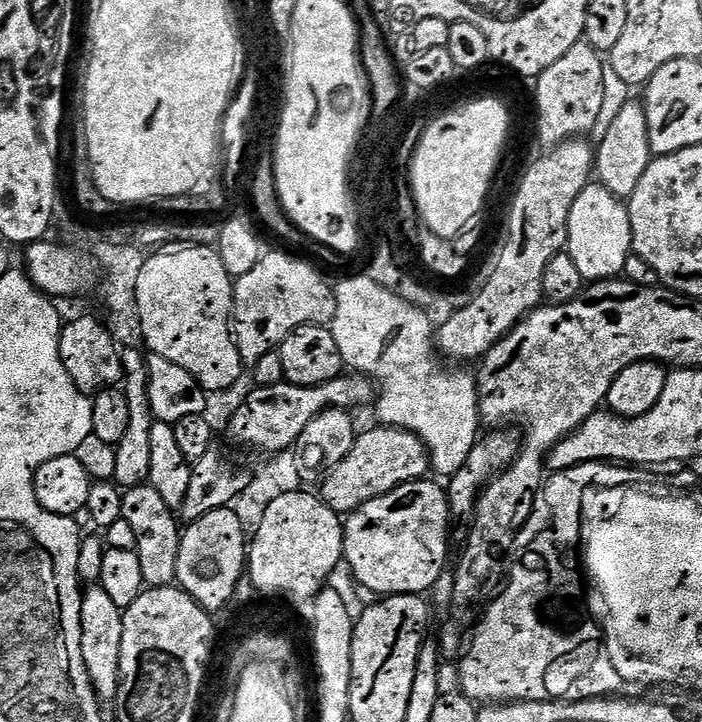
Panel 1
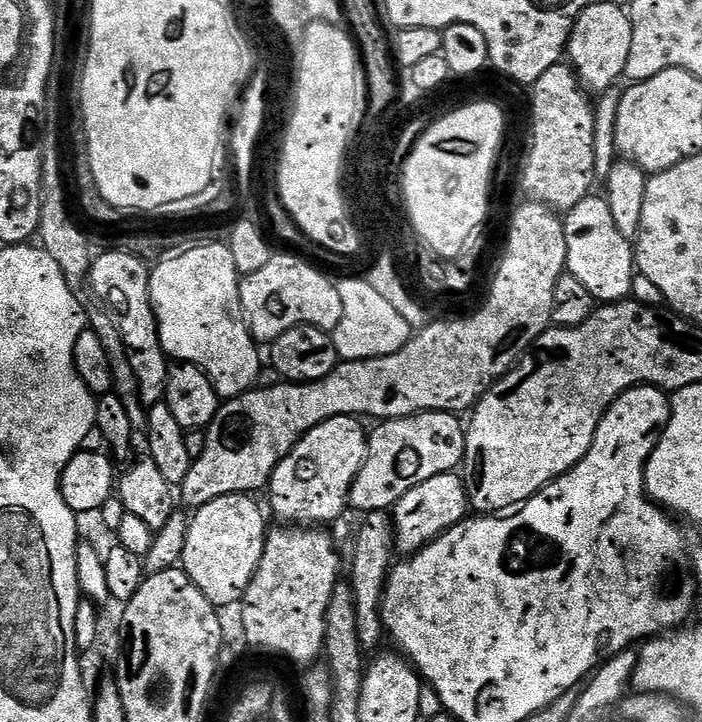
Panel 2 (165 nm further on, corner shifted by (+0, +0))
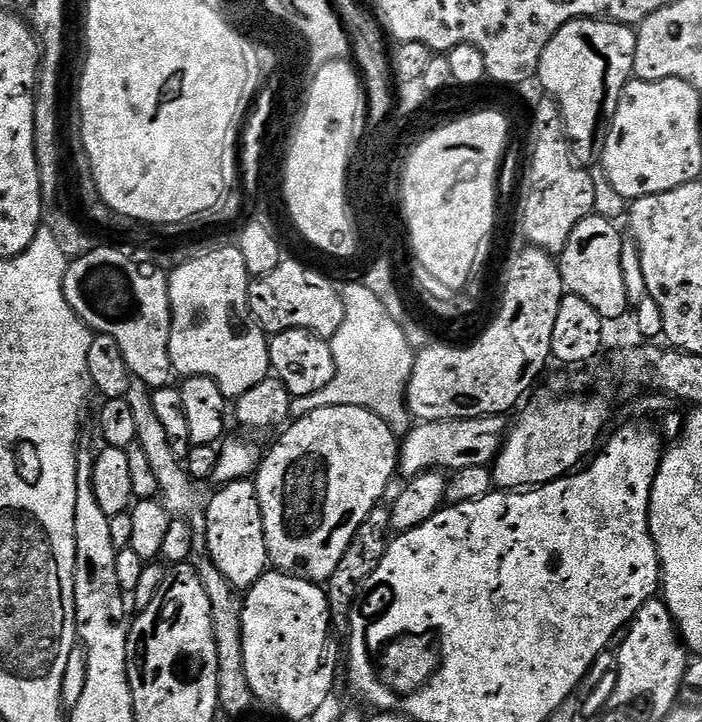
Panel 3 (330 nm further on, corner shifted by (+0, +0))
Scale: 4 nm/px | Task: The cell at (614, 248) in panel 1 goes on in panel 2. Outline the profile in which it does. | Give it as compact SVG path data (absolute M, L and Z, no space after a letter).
M589 194L578 206L574 206L563 217L566 234L566 258L568 259L567 275L578 278L586 290L598 302L615 304L618 300L629 299L632 295L632 279L634 277L634 244L618 231L614 223L614 214L610 214L610 206L603 195Z

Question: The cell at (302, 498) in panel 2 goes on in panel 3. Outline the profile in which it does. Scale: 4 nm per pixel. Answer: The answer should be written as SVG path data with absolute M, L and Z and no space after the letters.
M331 404L303 414L305 416L298 417L296 421L293 419L283 429L285 432L269 452L263 453L260 467L254 473L254 483L264 523L269 565L277 572L324 586L350 546L358 526L383 501L380 499L392 475L397 475L398 436L396 440L389 421L362 406Z

